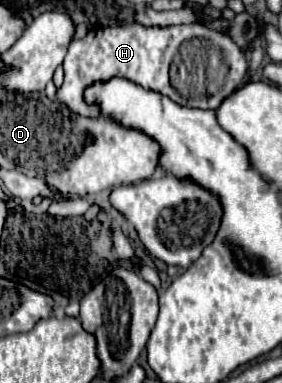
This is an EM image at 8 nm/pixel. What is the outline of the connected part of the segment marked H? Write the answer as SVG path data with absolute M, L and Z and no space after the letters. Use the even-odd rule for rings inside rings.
M126 23L118 27L92 29L84 39L76 39L70 43L64 57L64 83L56 91L56 101L82 117L100 119L100 107L84 99L86 87L96 81L124 77L144 89L170 97L182 107L218 109L220 103L238 89L246 71L248 61L240 47L230 37L208 29L206 25L190 23L172 27L144 27L140 23ZM198 49L202 51L202 71L194 61L198 57ZM180 51L182 61L176 61L176 55Z

